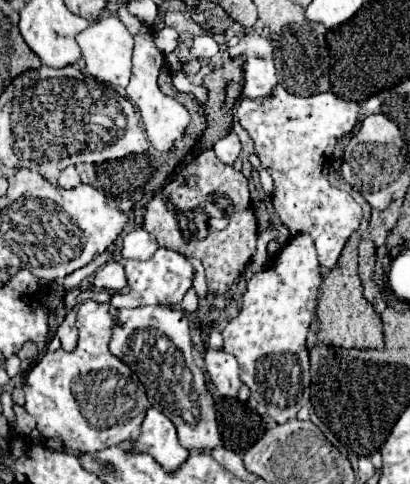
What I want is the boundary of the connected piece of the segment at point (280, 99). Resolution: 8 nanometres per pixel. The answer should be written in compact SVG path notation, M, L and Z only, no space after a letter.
M278 86L278 88L274 88L274 92L268 98L254 98L254 100L242 98L240 106L236 108L236 114L238 114L242 128L252 136L252 140L256 144L256 156L260 158L262 166L272 174L272 178L276 182L276 190L272 194L276 214L280 216L280 220L292 234L310 232L316 240L320 264L324 268L332 268L336 264L346 240L362 222L362 208L352 198L354 188L342 179L340 169L330 169L328 174L330 156L332 156L336 142L342 136L346 136L348 132L352 132L352 128L356 126L358 104L338 98L332 92L322 92L322 94L312 94L312 96L294 96L294 94L288 94L282 86Z

